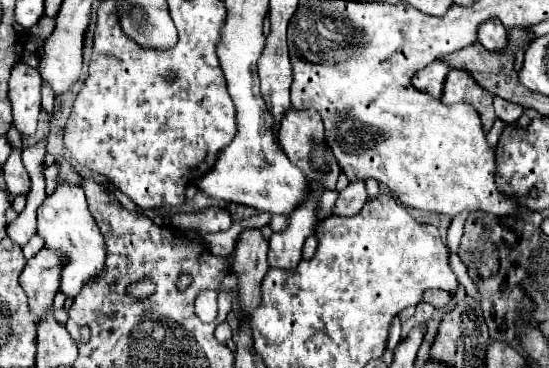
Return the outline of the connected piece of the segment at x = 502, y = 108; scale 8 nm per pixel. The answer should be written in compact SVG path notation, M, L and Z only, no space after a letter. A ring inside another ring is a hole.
M493 97L493 107L495 107L495 113L501 121L505 123L515 123L521 115L523 115L523 107L511 103L511 101L505 101L505 99L499 99L499 97Z

